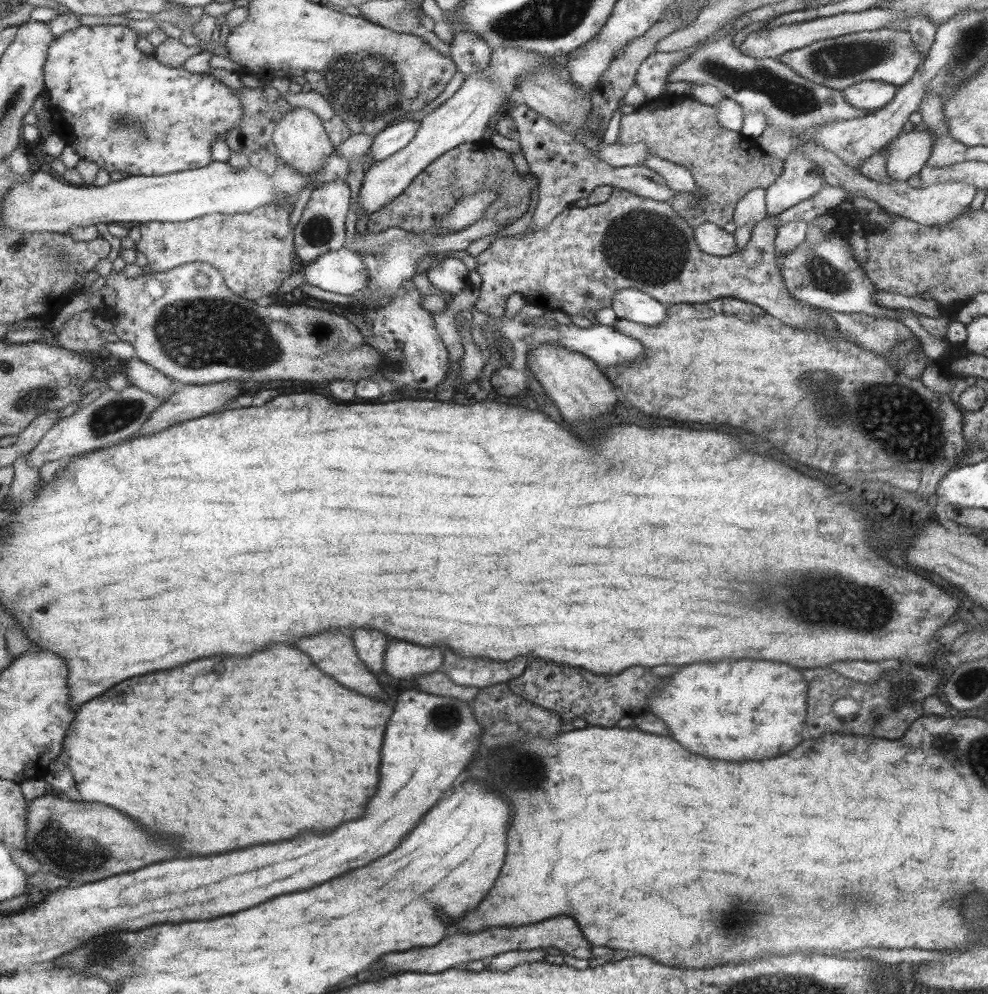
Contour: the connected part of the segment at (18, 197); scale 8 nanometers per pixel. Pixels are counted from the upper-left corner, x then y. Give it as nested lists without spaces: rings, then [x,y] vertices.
[[[333,152],[326,158],[325,164],[317,174],[302,174],[288,164],[282,164],[272,172],[266,174],[256,166],[248,164],[242,170],[234,170],[228,162],[210,162],[208,166],[192,170],[168,173],[162,176],[127,176],[120,181],[111,181],[103,187],[95,185],[71,185],[52,172],[40,170],[35,173],[34,179],[18,183],[2,203],[2,218],[8,228],[26,230],[26,232],[60,232],[66,234],[76,226],[94,226],[96,224],[134,224],[147,222],[186,222],[214,213],[236,214],[249,213],[260,207],[273,204],[280,195],[288,195],[295,199],[302,188],[314,189],[336,179],[348,180],[350,176],[350,158],[342,158],[342,154]]]

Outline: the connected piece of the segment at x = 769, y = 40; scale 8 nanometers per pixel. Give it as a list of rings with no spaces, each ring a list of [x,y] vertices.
[[[874,7],[874,9],[866,9],[857,13],[840,13],[831,17],[817,18],[811,21],[794,24],[782,24],[772,27],[772,29],[760,29],[750,33],[742,42],[741,51],[745,55],[750,55],[752,58],[780,58],[784,53],[791,50],[798,50],[821,40],[844,36],[862,31],[872,31],[882,29],[886,24],[894,22],[894,20],[902,20],[902,13],[894,11],[894,9],[882,9]]]

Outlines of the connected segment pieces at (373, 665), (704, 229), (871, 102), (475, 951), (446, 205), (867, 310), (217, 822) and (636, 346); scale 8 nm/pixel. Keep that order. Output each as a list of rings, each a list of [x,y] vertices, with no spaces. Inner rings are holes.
[[[358,628],[354,630],[354,642],[362,662],[366,663],[370,670],[379,673],[385,668],[385,654],[386,649],[389,648],[386,634],[378,630]]]
[[[704,223],[698,228],[693,227],[693,230],[696,232],[697,242],[706,254],[723,257],[737,252],[734,234],[725,231],[723,227]]]
[[[867,80],[849,86],[842,93],[854,108],[868,111],[888,105],[896,96],[897,89],[897,86],[887,82]]]
[[[560,916],[528,926],[518,926],[518,928],[490,928],[490,930],[476,932],[476,934],[454,934],[454,936],[444,938],[438,946],[432,946],[432,948],[408,950],[404,954],[402,952],[400,954],[386,954],[386,958],[382,958],[382,964],[396,966],[398,970],[404,970],[404,972],[434,974],[454,969],[456,964],[462,964],[462,962],[474,962],[474,960],[480,960],[487,956],[493,957],[503,952],[546,949],[549,946],[559,948],[570,956],[579,956],[579,958],[590,960],[594,957],[591,953],[591,946],[588,945],[576,924],[577,922],[573,918]]]
[[[482,138],[478,142],[458,145],[456,149],[438,157],[424,172],[413,178],[404,193],[369,216],[367,232],[376,234],[392,227],[410,233],[434,231],[440,227],[442,216],[446,216],[462,197],[468,197],[470,193],[476,193],[482,187],[498,190],[498,197],[494,198],[494,202],[484,210],[480,219],[498,221],[502,229],[528,212],[531,190],[539,184],[540,178],[536,178],[534,174],[530,172],[519,174],[510,153],[494,147],[490,141]]]
[[[844,228],[827,233],[826,240],[818,244],[805,240],[799,244],[798,249],[786,254],[780,264],[781,275],[790,294],[794,299],[808,303],[810,307],[842,314],[886,316],[898,321],[894,309],[882,308],[877,304],[877,288],[866,277],[865,270],[856,260]]]
[[[274,644],[266,650],[258,650],[258,654],[250,656],[224,656],[218,658],[202,658],[202,662],[190,662],[188,666],[178,666],[172,672],[158,672],[146,674],[146,678],[130,678],[130,682],[118,684],[110,694],[96,698],[82,706],[78,720],[70,730],[70,738],[65,740],[65,753],[52,765],[44,779],[55,788],[65,792],[72,801],[76,802],[104,802],[130,814],[130,818],[138,818],[146,830],[154,830],[158,838],[176,840],[182,852],[190,856],[210,856],[210,854],[224,854],[232,850],[240,850],[254,844],[268,844],[268,842],[282,842],[290,840],[300,832],[330,832],[344,822],[358,820],[366,814],[368,800],[376,794],[380,782],[380,750],[382,738],[392,716],[392,706],[382,700],[372,700],[362,694],[354,694],[352,690],[340,686],[336,680],[328,678],[320,672],[312,660],[296,648],[286,644]],[[120,694],[126,694],[122,700]],[[264,760],[266,760],[266,800],[264,800]]]
[[[554,323],[560,338],[550,340],[548,344],[559,344],[564,349],[585,354],[604,368],[614,364],[634,364],[644,360],[645,350],[642,344],[628,335],[621,334],[613,326],[592,325],[581,328],[576,325]]]

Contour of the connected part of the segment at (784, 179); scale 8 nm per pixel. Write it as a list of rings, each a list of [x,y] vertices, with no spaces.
[[[787,151],[783,174],[766,191],[767,216],[783,213],[812,198],[824,186],[824,177],[806,153]]]

